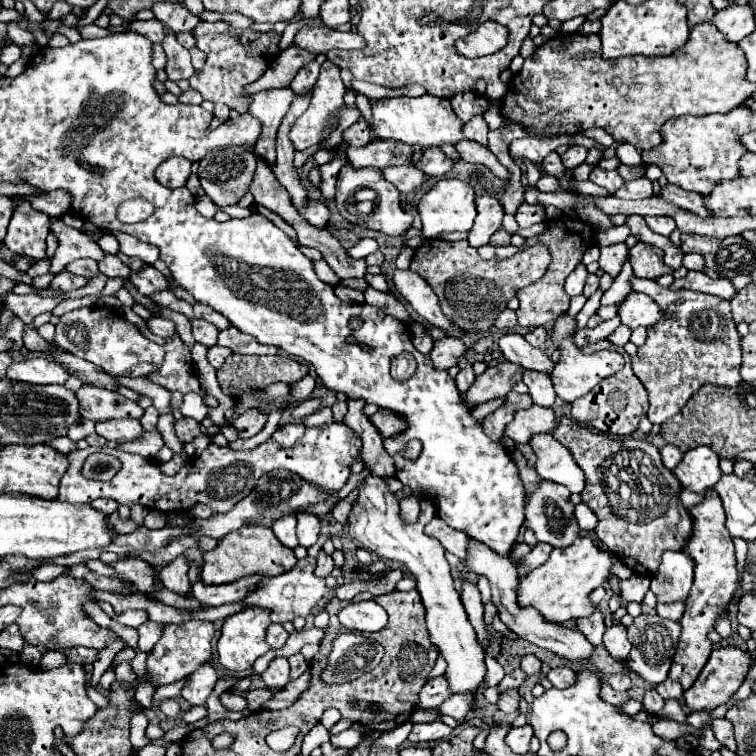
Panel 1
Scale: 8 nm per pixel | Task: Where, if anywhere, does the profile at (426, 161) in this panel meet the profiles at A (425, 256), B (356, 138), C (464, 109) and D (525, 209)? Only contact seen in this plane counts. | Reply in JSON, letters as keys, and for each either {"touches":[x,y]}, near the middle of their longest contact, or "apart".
{"A":"apart","B":"apart","C":"apart","D":"apart"}

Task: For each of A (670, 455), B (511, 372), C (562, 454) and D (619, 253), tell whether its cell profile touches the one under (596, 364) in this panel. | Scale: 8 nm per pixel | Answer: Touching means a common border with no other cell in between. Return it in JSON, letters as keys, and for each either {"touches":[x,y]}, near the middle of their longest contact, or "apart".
{"A":"apart","B":"apart","C":"apart","D":"apart"}

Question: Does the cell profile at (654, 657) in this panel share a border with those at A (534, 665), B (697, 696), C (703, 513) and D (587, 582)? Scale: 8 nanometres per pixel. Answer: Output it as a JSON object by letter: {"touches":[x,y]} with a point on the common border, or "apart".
{"A":"apart","B":"apart","C":{"touches":[676,649]},"D":"apart"}

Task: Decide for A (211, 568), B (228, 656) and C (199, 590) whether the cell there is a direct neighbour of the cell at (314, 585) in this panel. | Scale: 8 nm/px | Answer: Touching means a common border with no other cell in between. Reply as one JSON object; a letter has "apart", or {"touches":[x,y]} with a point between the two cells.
{"A":{"touches":[282,573]},"B":{"touches":[262,607]},"C":{"touches":[251,590]}}

